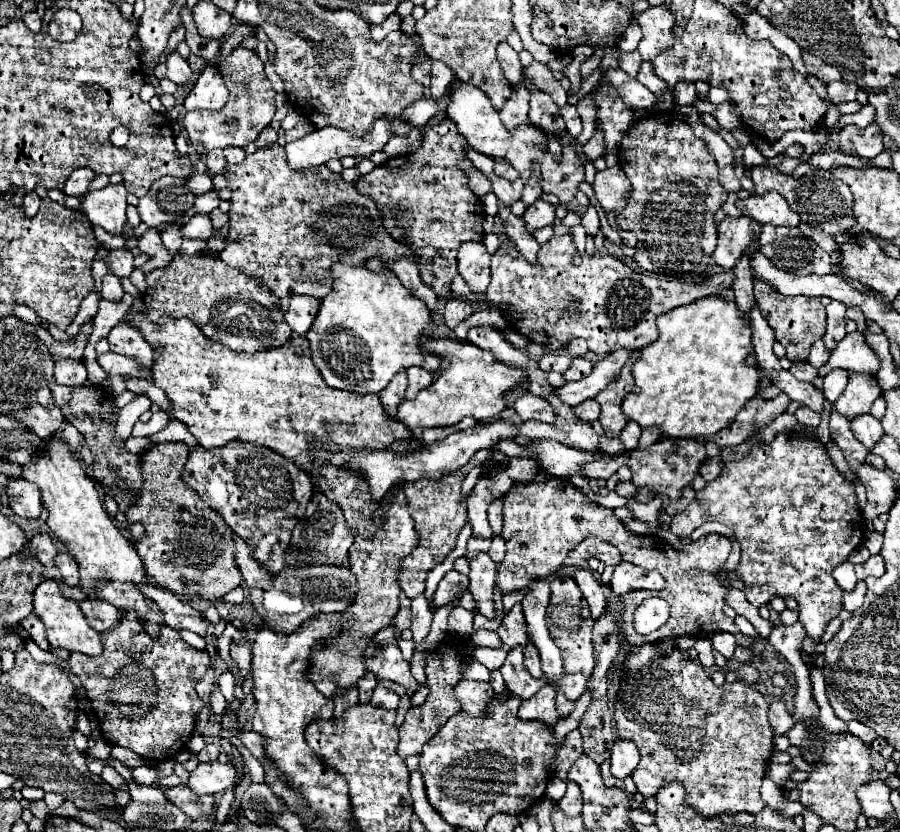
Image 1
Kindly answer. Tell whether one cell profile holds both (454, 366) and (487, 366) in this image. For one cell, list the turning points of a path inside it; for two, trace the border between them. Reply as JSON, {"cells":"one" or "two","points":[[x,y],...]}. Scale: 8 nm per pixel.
{"cells":"one","points":[[471,369]]}

